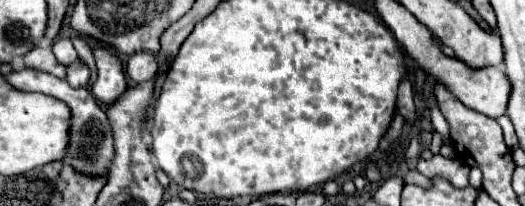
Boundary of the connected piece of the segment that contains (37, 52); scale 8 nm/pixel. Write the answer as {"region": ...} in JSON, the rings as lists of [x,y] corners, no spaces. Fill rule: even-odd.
{"region":[[[33,47],[33,51],[29,51],[25,57],[23,57],[25,65],[27,67],[33,67],[33,69],[41,69],[41,71],[47,71],[55,77],[65,77],[65,71],[67,67],[61,65],[53,51],[49,47]]]}

